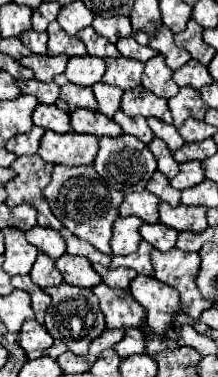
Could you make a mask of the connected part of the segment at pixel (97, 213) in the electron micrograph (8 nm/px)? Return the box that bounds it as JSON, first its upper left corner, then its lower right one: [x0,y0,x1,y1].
[45,166,123,254]

